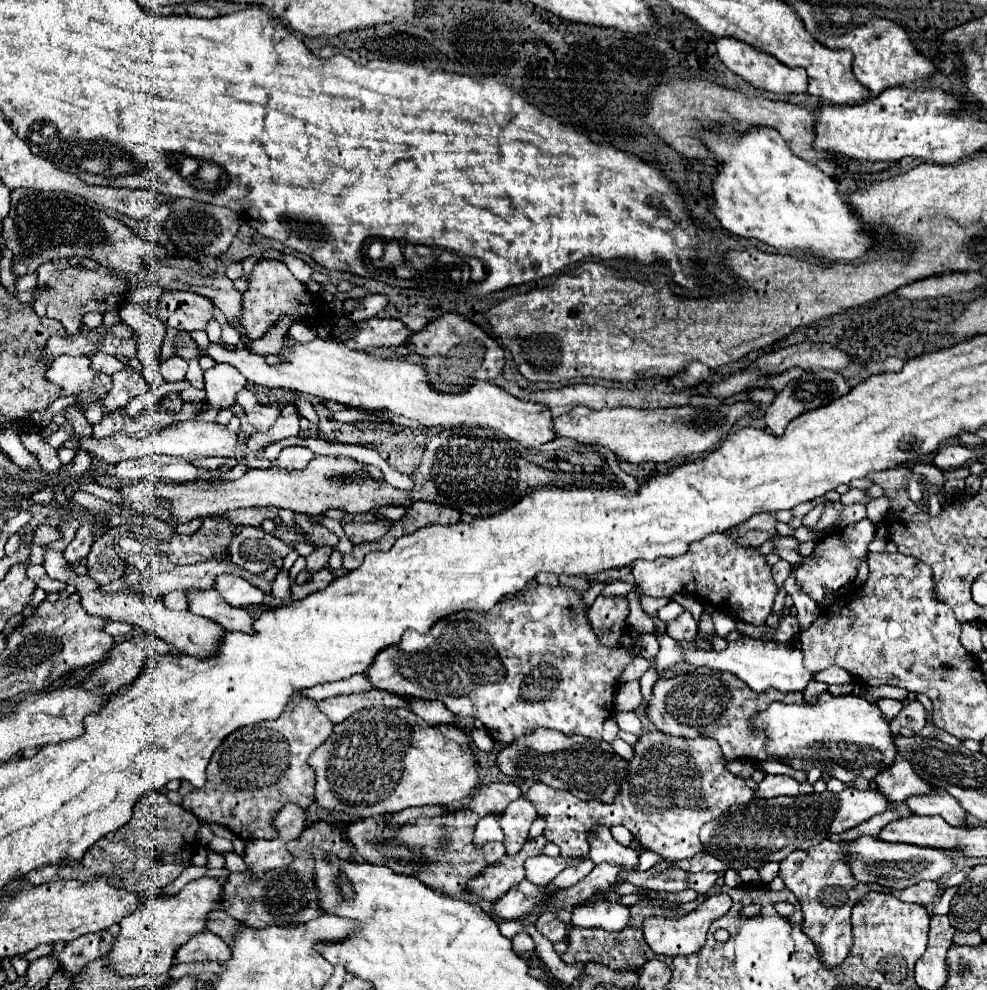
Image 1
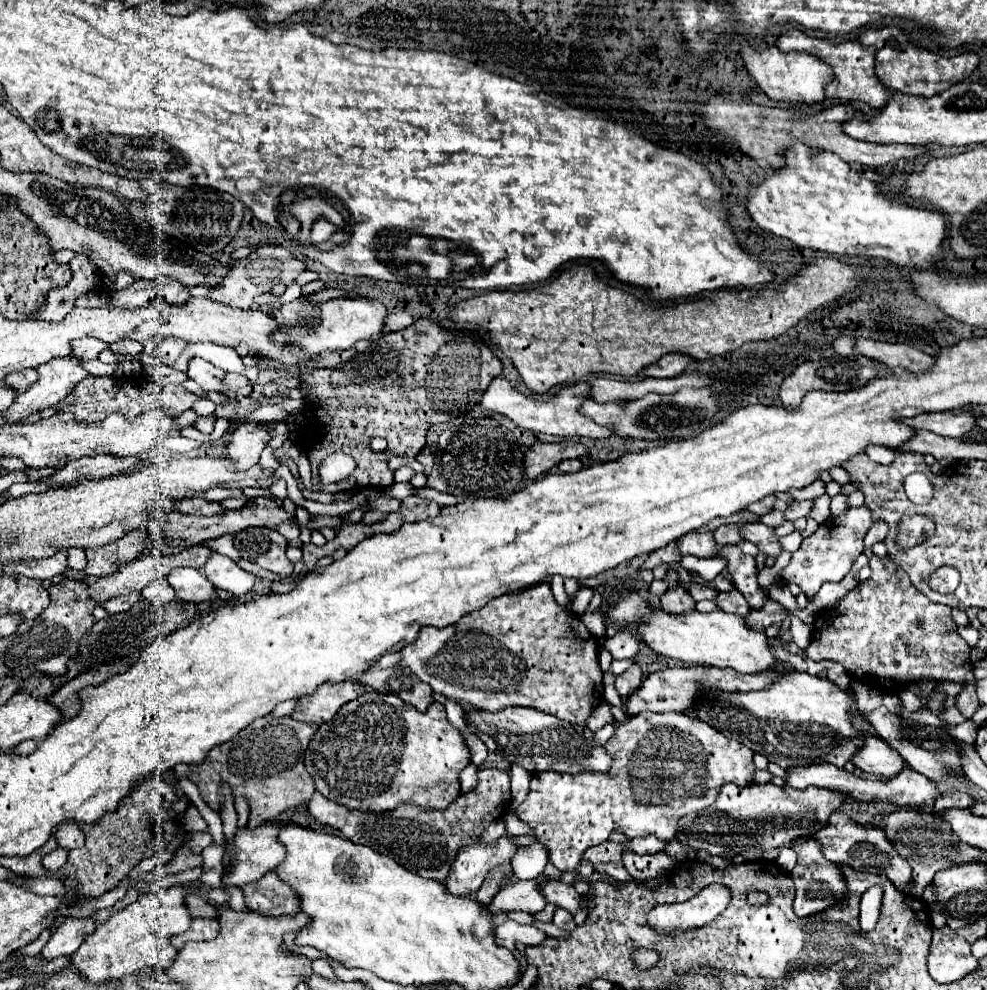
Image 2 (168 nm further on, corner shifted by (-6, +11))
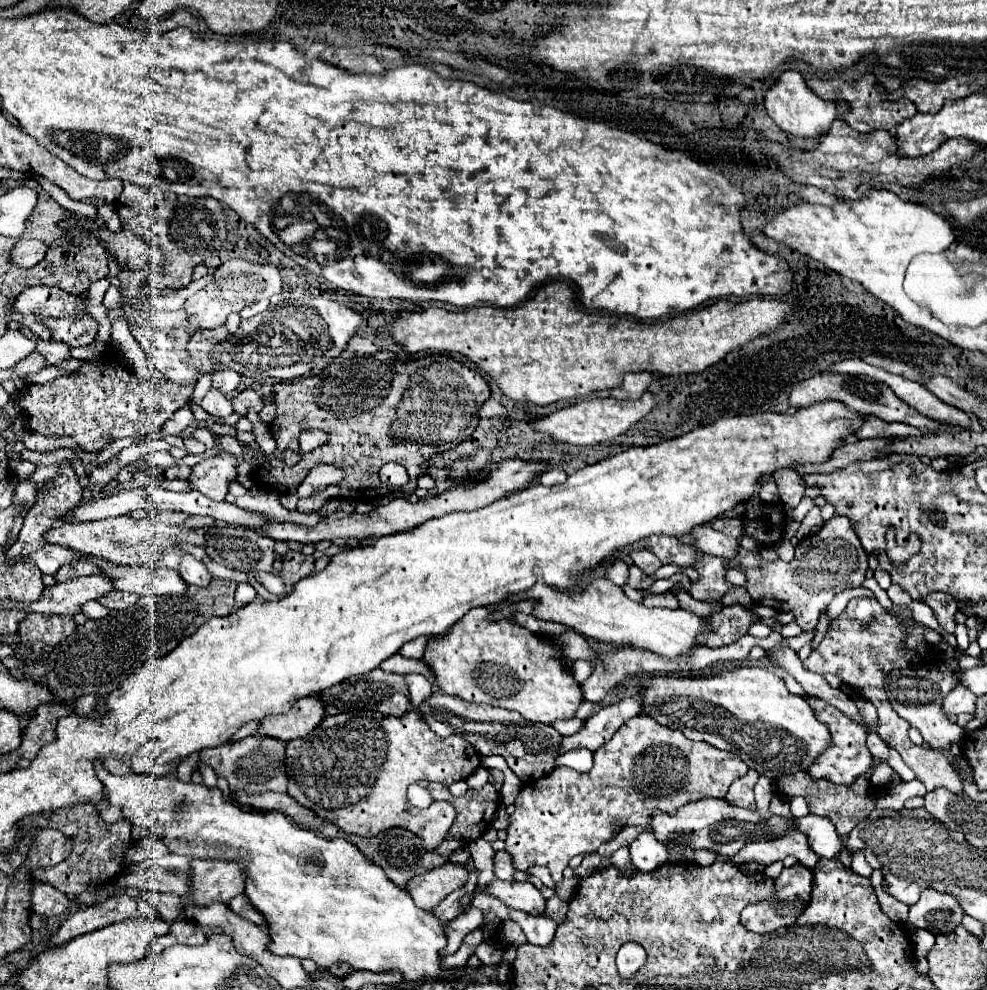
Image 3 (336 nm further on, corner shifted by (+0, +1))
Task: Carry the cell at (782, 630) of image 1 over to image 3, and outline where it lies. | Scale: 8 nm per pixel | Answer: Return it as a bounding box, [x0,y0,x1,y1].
[700,605,760,647]

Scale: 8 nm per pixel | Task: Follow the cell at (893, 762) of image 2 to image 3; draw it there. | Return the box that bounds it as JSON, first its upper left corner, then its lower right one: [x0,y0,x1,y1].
[808,697,872,785]

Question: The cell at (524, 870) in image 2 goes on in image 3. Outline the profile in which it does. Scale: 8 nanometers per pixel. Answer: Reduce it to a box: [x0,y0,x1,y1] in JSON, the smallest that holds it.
[494,851,514,881]

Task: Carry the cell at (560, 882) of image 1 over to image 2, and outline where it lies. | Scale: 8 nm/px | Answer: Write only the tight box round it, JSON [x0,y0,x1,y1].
[584,841,622,863]

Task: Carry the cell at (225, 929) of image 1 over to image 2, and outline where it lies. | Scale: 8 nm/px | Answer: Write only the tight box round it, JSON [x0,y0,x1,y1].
[186,893,218,919]

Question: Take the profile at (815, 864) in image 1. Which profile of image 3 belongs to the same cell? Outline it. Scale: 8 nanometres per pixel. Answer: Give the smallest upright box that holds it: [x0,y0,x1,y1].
[742,863,814,933]

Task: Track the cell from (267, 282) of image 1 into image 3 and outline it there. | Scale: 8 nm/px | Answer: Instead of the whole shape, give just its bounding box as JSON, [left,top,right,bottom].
[184,259,284,329]

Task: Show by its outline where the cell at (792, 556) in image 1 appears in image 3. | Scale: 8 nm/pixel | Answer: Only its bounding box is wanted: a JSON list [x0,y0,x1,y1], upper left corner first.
[692,525,740,559]

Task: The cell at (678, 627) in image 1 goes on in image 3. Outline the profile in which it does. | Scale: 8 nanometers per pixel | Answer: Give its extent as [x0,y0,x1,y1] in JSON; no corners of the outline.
[642,591,680,609]

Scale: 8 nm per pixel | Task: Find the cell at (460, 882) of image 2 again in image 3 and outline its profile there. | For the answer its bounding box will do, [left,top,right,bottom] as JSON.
[406,863,470,911]

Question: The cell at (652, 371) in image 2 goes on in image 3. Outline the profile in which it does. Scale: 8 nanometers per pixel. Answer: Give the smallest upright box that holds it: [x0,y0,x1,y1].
[612,373,658,399]

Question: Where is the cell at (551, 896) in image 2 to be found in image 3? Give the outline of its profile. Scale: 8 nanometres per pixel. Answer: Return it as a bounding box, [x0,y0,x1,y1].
[488,881,546,915]

